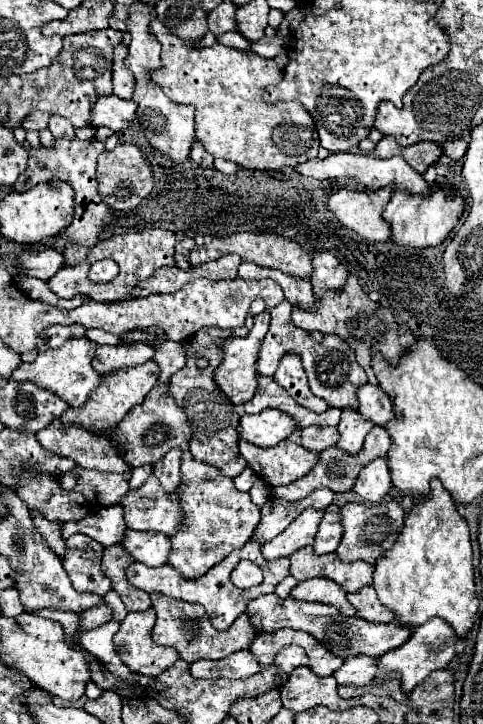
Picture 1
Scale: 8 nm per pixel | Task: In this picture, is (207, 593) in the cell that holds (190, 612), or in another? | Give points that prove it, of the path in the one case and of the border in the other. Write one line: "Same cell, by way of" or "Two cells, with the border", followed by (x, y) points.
Two cells, with the border (150, 594), (161, 593), (166, 597), (186, 601), (187, 603), (199, 603), (206, 610), (212, 627), (220, 631), (226, 630), (242, 613), (246, 612)

